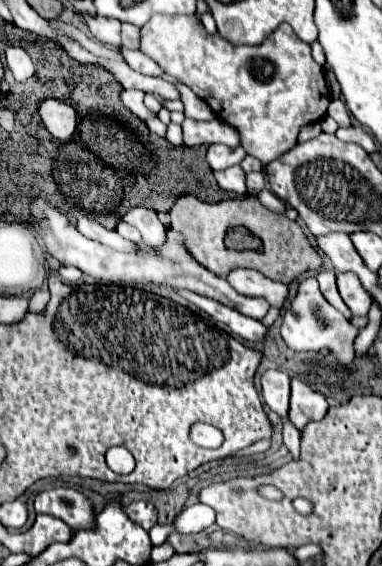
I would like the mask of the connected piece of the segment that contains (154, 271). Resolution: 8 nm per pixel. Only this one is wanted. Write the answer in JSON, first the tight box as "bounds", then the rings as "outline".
{"bounds":[30,197,268,319],"outline":[[[30,197],[30,225],[36,227],[38,235],[42,237],[48,253],[58,259],[62,265],[74,267],[83,274],[92,275],[92,277],[102,277],[110,283],[119,282],[124,286],[124,282],[135,286],[140,282],[143,284],[159,284],[159,285],[176,285],[176,287],[186,287],[194,293],[200,293],[204,297],[216,299],[232,309],[236,309],[238,313],[244,313],[248,317],[254,319],[262,319],[268,311],[268,301],[260,299],[260,297],[244,297],[240,293],[236,293],[228,281],[224,277],[218,277],[216,273],[208,271],[206,267],[202,267],[188,251],[184,245],[184,237],[180,237],[180,233],[168,229],[166,231],[166,241],[160,247],[142,247],[138,251],[132,253],[122,253],[116,251],[112,247],[106,247],[98,241],[86,239],[74,223],[68,221],[66,215],[62,215],[56,207],[52,207],[44,197]]]}

